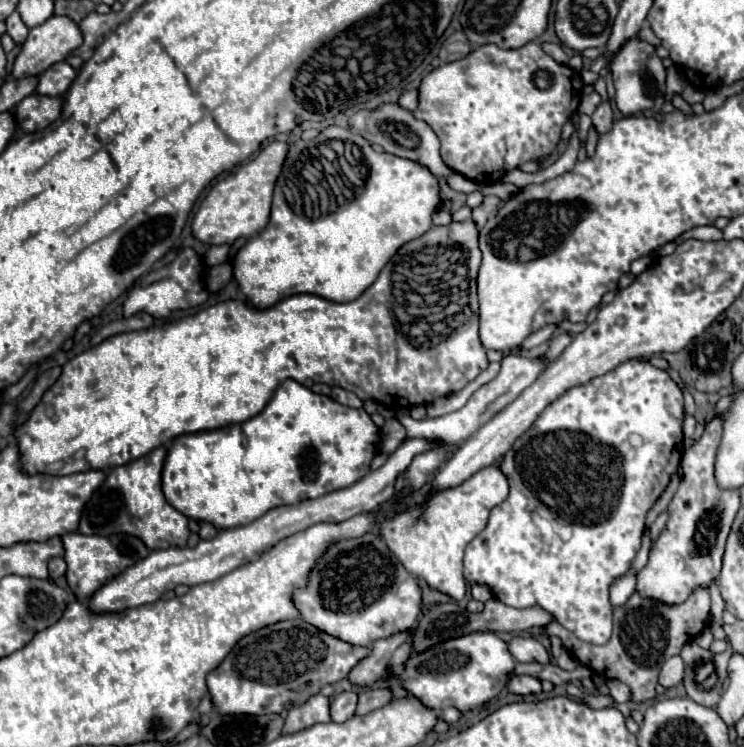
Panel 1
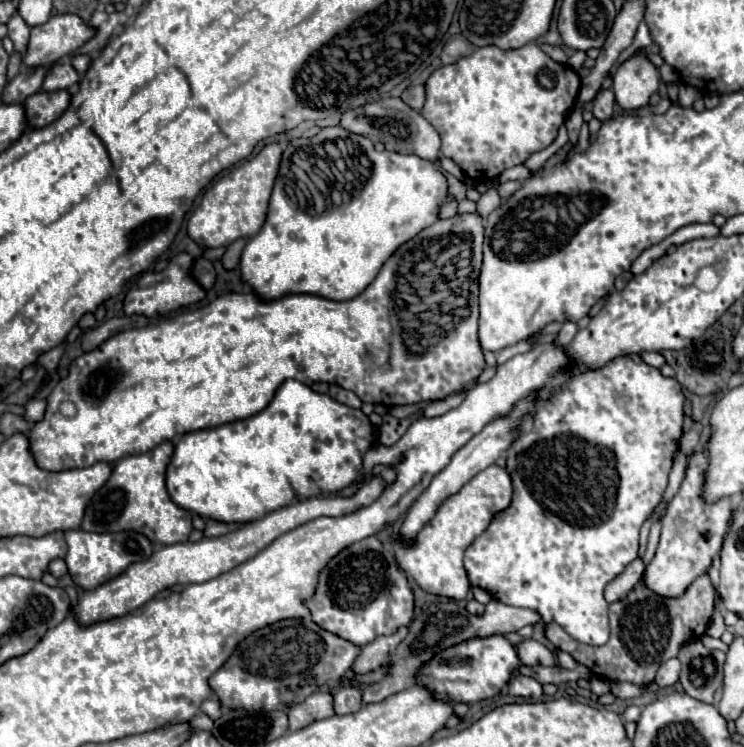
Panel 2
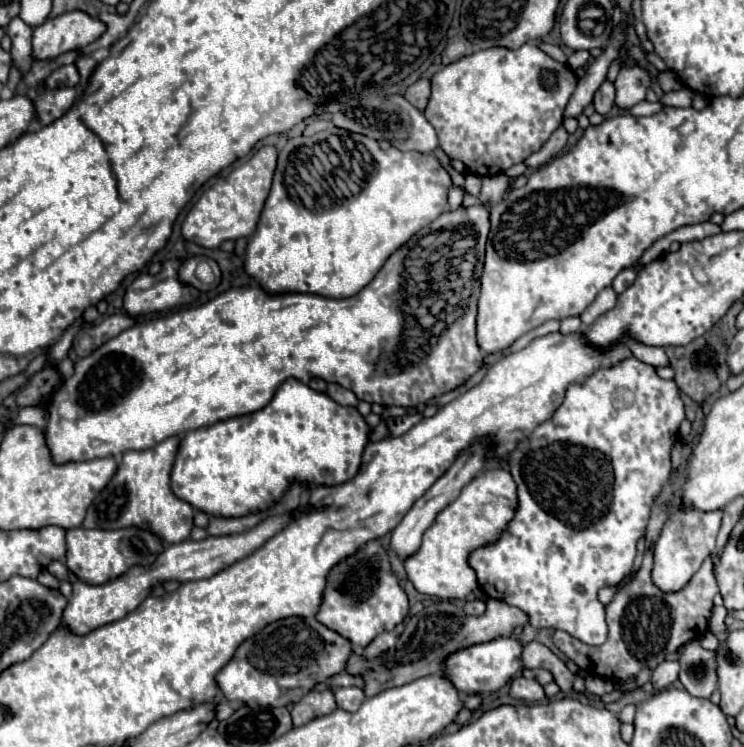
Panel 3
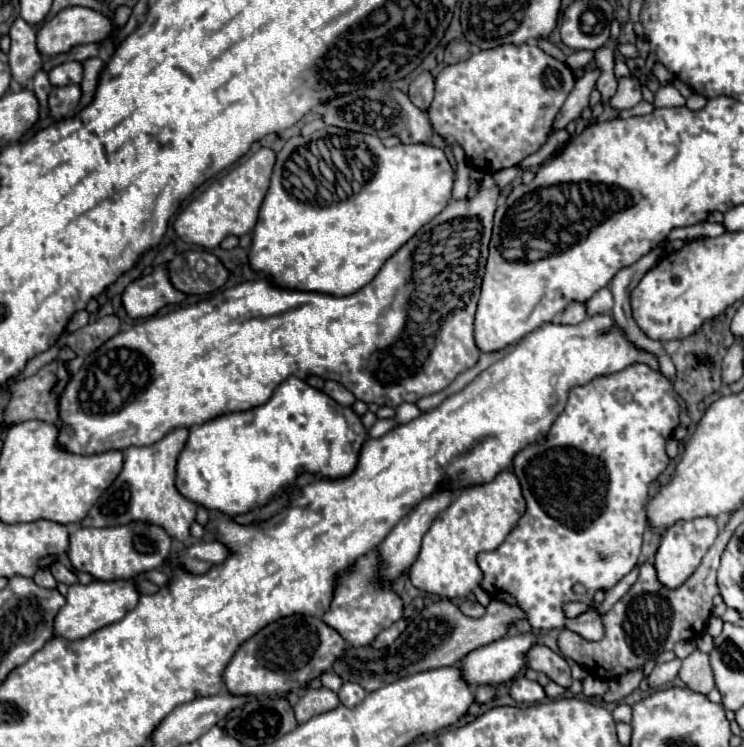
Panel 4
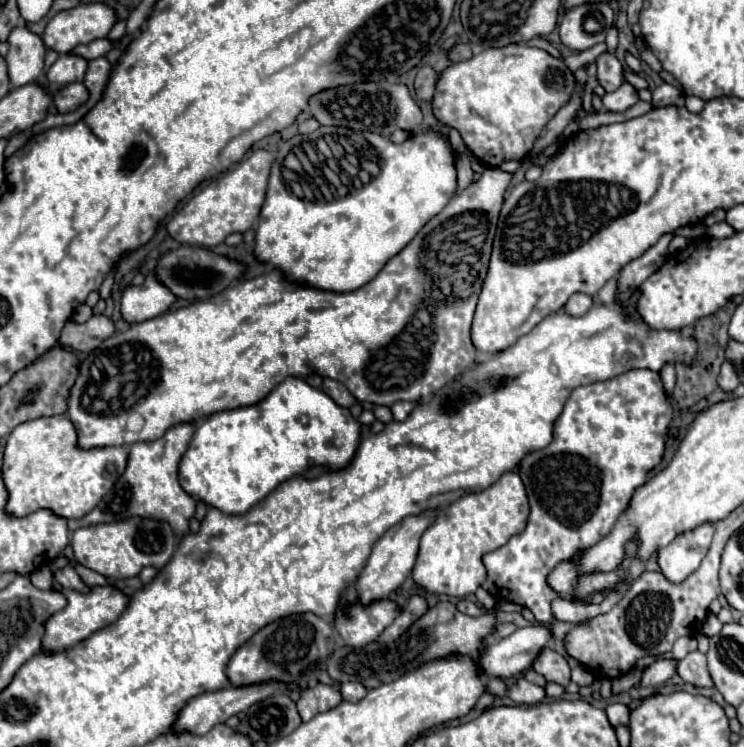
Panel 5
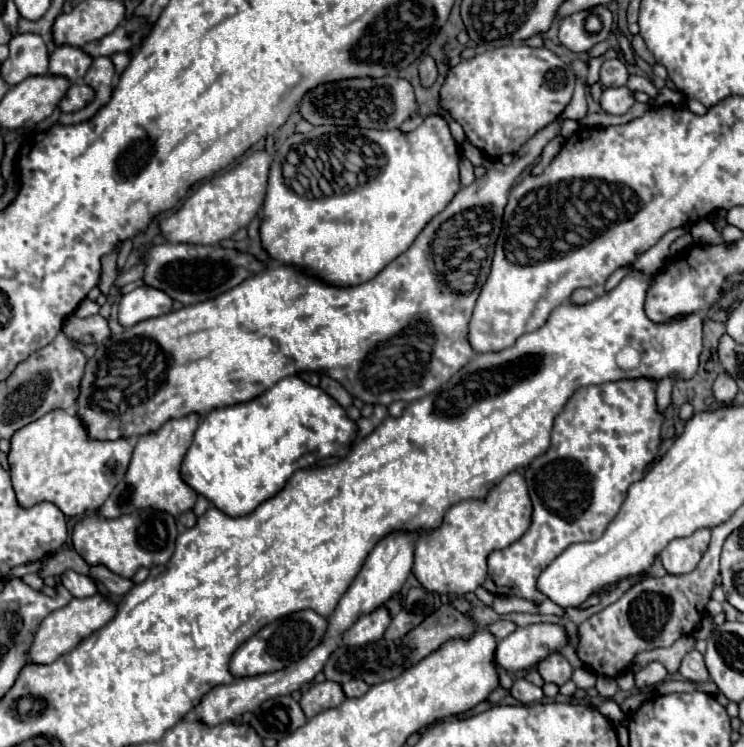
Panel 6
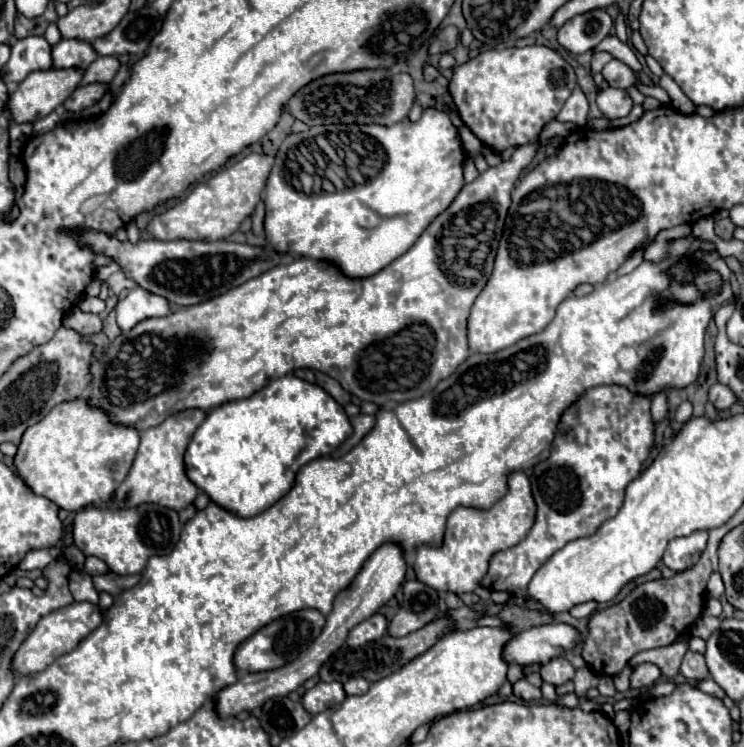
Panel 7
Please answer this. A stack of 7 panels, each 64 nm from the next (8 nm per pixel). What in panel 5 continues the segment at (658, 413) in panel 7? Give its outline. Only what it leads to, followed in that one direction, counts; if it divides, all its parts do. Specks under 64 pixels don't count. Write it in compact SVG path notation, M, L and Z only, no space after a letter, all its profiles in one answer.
M664 364L664 368L660 370L660 376L662 376L662 382L666 384L666 392L672 394L672 390L674 390L674 382L676 382L674 366L672 366L672 364Z

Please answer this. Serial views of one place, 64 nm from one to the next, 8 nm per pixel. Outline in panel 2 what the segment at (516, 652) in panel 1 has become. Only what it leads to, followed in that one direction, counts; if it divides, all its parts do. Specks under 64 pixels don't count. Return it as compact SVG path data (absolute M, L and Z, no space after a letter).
M528 638L522 640L520 644L516 644L516 654L520 658L522 664L534 666L534 664L542 664L542 666L556 666L556 656L554 652L550 652L544 644Z

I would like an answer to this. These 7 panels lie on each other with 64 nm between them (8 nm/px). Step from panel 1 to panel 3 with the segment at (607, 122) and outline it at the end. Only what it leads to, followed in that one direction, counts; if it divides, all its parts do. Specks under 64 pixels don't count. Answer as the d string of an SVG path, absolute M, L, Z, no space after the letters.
M604 82L600 88L598 88L598 92L594 94L594 108L596 108L596 112L598 114L602 114L602 116L606 116L610 110L612 110L612 106L614 106L614 84L612 82Z

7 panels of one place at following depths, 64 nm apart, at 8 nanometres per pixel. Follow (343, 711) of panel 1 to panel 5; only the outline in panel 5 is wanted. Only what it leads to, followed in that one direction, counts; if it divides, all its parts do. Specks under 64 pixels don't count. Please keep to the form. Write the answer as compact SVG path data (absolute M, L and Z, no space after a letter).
M346 682L346 684L340 684L340 694L342 694L342 700L346 702L358 702L366 696L366 688L358 682Z

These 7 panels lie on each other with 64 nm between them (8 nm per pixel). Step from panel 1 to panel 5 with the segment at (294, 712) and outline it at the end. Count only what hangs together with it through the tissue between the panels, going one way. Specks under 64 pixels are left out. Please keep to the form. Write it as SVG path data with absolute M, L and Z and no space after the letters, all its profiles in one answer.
M318 684L316 688L308 688L300 694L300 700L296 702L298 712L302 722L310 720L312 716L326 712L330 708L336 708L342 702L342 696L338 692L336 686L326 686L326 684Z

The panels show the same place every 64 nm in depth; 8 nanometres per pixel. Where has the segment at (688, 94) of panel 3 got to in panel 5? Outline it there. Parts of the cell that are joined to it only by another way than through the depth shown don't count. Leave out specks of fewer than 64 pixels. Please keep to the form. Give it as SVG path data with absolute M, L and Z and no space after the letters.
M660 84L654 92L652 92L652 106L682 106L684 104L684 94L670 86L670 84Z

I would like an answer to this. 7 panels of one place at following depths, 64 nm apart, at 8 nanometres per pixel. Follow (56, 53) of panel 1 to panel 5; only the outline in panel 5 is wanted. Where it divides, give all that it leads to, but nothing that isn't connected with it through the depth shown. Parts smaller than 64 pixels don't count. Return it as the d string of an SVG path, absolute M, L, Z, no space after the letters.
M80 4L58 12L46 26L42 42L46 48L66 54L78 44L106 38L116 22L114 10L104 4Z

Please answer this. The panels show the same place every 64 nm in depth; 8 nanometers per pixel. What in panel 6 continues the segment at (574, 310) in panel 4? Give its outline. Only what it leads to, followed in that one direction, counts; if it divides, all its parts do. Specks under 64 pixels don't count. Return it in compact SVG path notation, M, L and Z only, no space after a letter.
M578 288L578 290L570 296L570 302L576 304L576 306L582 306L582 304L590 304L594 298L596 298L596 290L590 290L590 288Z

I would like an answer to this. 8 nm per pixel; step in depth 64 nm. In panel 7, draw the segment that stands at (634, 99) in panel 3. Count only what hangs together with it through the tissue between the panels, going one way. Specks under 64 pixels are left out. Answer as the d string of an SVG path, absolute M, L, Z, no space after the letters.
M604 88L598 92L596 98L598 108L604 112L606 118L622 118L632 110L632 98L622 88Z

